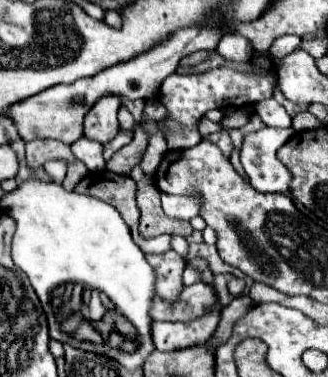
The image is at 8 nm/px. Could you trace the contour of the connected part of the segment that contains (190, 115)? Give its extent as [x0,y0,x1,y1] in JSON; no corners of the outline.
[158,68,276,151]

